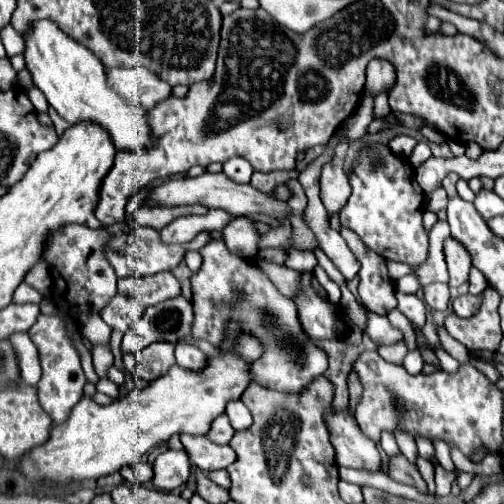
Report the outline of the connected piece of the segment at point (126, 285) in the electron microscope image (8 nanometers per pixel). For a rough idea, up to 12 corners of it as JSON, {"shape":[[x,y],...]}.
{"shape":[[170,271],[118,279],[118,293],[144,309],[180,295]]}

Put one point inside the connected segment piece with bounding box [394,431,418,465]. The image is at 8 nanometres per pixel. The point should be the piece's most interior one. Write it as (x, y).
(406, 443)

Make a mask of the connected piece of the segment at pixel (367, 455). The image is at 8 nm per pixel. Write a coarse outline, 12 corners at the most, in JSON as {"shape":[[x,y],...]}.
{"shape":[[348,411],[328,417],[342,467],[382,471],[376,443]]}

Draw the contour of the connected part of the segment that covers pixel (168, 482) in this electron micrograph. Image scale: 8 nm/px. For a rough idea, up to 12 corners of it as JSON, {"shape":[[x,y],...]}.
{"shape":[[166,449],[154,461],[154,485],[164,491],[186,485],[190,461]]}

